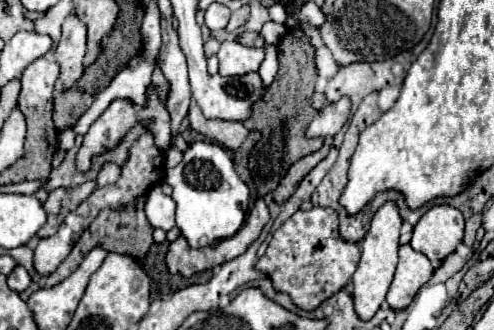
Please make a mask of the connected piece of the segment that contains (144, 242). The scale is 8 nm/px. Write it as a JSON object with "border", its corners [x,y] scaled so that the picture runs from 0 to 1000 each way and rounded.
{"border":[[[294,591],[277,609],[273,633],[261,633],[261,639],[209,633],[209,639],[184,670],[184,682],[172,694],[172,706],[164,712],[164,724],[152,736],[152,748],[148,748],[148,761],[140,767],[140,779],[115,809],[115,821],[111,821],[107,833],[95,839],[91,870],[111,870],[111,864],[123,858],[128,845],[136,845],[136,833],[144,833],[144,827],[160,809],[160,797],[172,785],[172,773],[176,773],[184,755],[192,755],[192,748],[209,748],[209,755],[221,761],[221,767],[289,779],[289,773],[302,761],[306,736],[310,736],[310,724],[306,724],[310,688],[302,682],[302,670],[298,670],[298,658],[294,658],[294,645],[289,645],[289,621],[294,621]]]}

